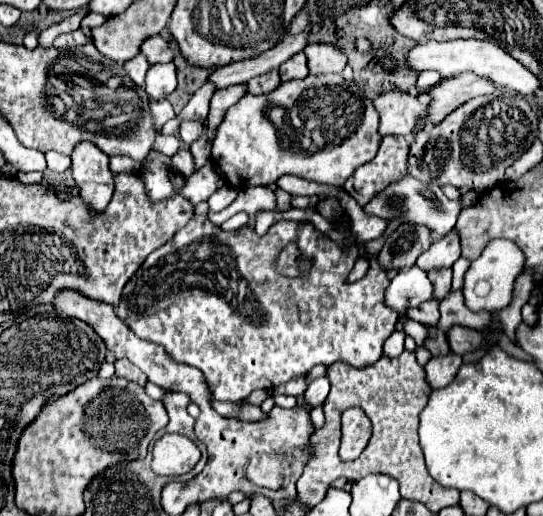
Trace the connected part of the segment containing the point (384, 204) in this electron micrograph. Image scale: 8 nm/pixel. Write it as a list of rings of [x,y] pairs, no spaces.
[[[404,176],[404,180],[400,180],[400,184],[388,184],[388,188],[384,188],[384,192],[380,192],[380,196],[376,196],[376,200],[372,200],[372,204],[362,206],[362,210],[366,214],[378,216],[386,222],[400,220],[402,226],[404,224],[424,224],[424,226],[432,228],[432,232],[444,236],[454,228],[460,210],[472,206],[474,202],[476,202],[476,192],[472,192],[472,190],[462,194],[462,198],[458,198],[458,200],[450,200],[442,194],[440,186],[430,184],[430,182],[420,182],[412,176]]]

